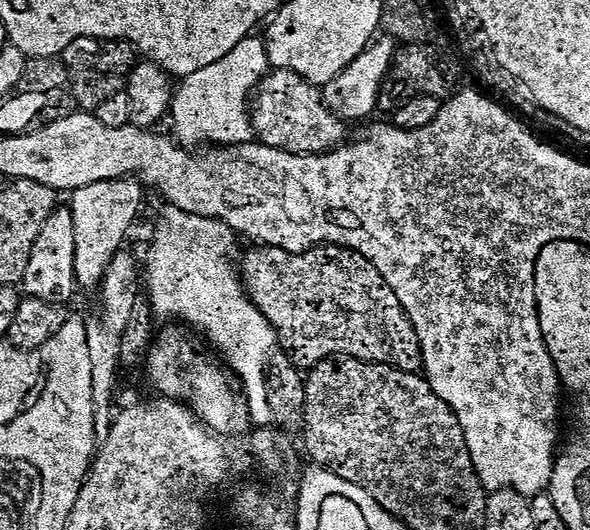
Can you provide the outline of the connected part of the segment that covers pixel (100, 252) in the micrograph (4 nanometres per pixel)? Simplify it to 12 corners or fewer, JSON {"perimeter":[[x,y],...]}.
{"perimeter":[[71,194],[76,284],[94,290],[140,217],[139,201]]}

